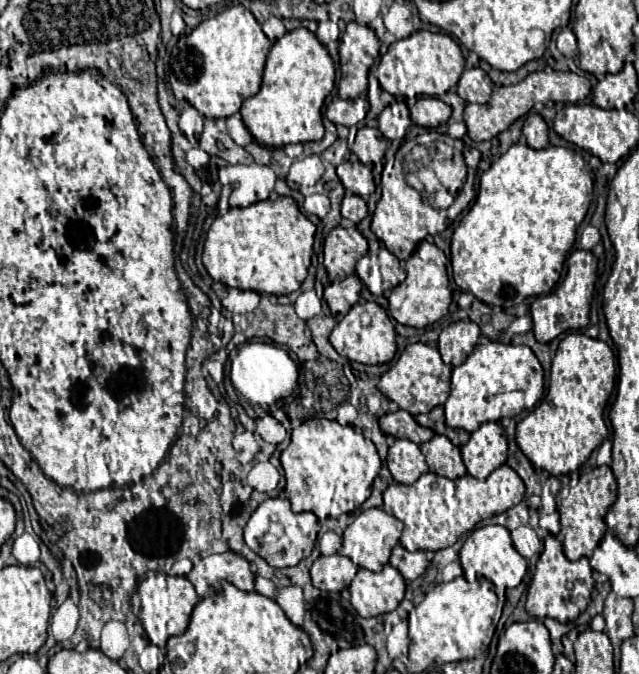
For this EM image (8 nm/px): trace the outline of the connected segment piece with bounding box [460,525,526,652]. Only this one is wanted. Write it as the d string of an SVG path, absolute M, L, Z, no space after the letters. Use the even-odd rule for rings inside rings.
M486 525L486 527L480 527L474 533L470 533L470 537L464 541L464 545L460 549L460 563L462 563L462 569L464 569L464 577L470 583L474 581L474 577L486 577L488 581L492 581L496 597L498 597L494 619L492 619L492 625L490 625L490 629L486 633L486 639L484 639L484 647L482 647L482 652L484 652L491 643L497 623L502 615L506 600L506 590L518 587L520 581L522 581L522 577L524 577L524 573L526 573L526 559L514 549L512 539L510 539L510 531L506 527Z

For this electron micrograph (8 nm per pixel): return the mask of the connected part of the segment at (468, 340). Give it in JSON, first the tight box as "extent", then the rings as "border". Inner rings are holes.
{"extent":[438,321,480,367],"border":[[[456,321],[442,329],[438,339],[438,351],[442,361],[450,367],[458,367],[466,361],[480,339],[480,329],[472,321]]]}

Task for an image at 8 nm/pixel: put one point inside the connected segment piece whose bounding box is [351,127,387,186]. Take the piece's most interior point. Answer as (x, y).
(368, 146)

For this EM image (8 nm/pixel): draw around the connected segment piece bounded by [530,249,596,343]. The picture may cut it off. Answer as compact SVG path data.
M576 249L568 257L566 277L558 287L542 297L536 297L530 313L534 319L534 335L538 343L550 343L552 339L560 337L566 331L578 331L588 325L588 313L590 313L590 301L594 293L594 281L596 281L596 257L590 251Z

